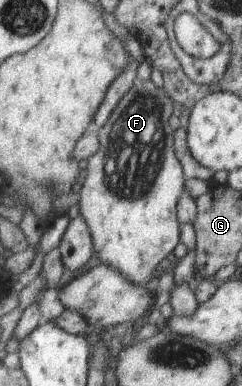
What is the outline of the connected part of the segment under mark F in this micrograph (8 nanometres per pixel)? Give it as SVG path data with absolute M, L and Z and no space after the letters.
M136 80L133 89L125 95L125 97L118 103L114 104L109 118L105 121L104 125L99 129L99 139L101 147L99 151L87 160L84 165L84 175L82 176L82 191L79 201L79 213L85 218L85 221L89 224L92 238L95 246L95 253L98 259L103 263L111 267L117 268L120 272L124 273L124 276L131 280L134 284L153 285L159 277L159 273L156 276L155 271L159 267L159 263L163 259L167 260L167 257L171 257L171 253L175 252L175 247L180 245L179 235L181 235L180 218L178 215L178 207L180 199L183 198L185 191L186 175L184 172L183 164L180 162L175 149L176 130L169 125L169 119L171 115L177 114L179 105L175 103L174 99L167 93L167 90L162 87L155 87L150 80L140 81Z

